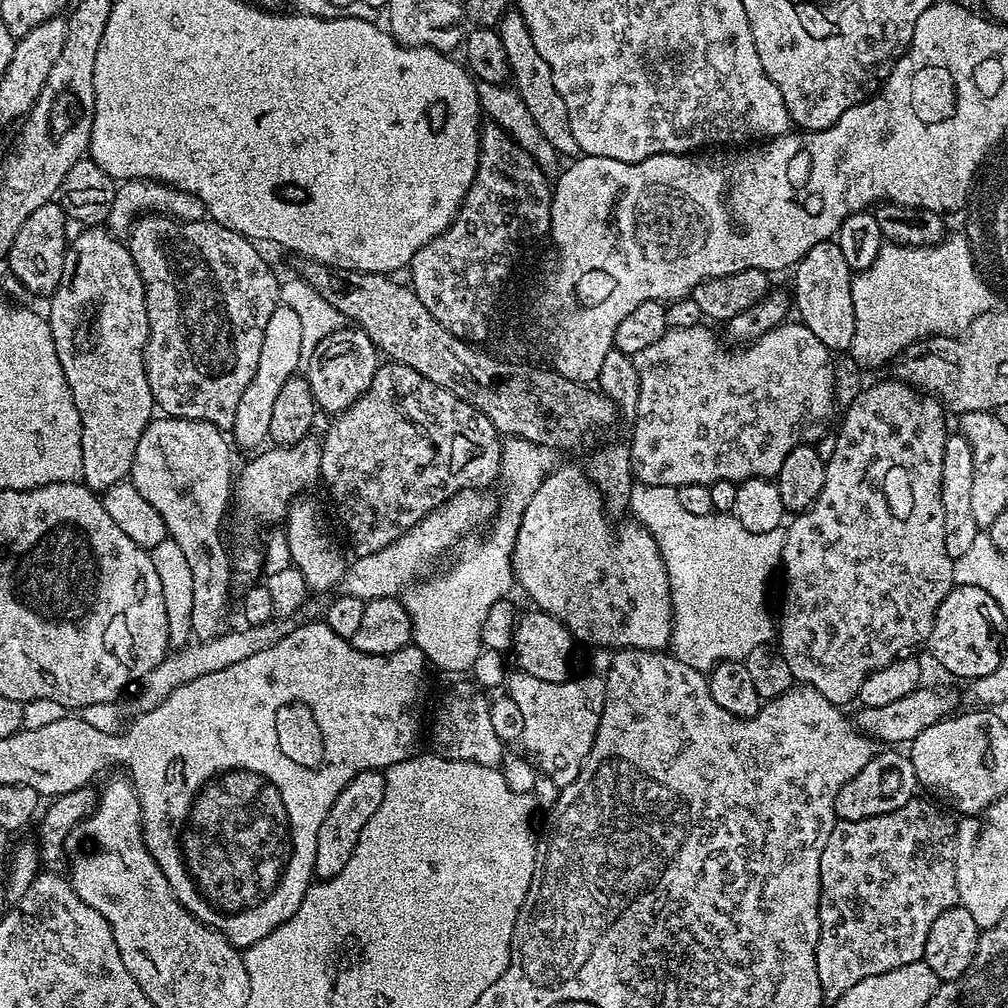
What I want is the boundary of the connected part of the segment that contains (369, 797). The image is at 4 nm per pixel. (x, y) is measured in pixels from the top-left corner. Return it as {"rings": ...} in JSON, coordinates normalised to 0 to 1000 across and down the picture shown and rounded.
{"rings":[[[368,762],[347,772],[339,788],[331,792],[331,800],[327,800],[323,812],[319,812],[319,819],[315,819],[315,835],[310,860],[314,874],[326,873],[343,863],[343,855],[347,855],[347,847],[351,847],[351,839],[355,839],[359,819],[363,819],[363,815],[371,812],[375,800],[379,800],[379,788],[382,784],[381,766]]]}

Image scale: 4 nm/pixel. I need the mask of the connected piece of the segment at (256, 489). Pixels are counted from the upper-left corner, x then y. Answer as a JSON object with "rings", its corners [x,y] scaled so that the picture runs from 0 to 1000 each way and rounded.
{"rings":[[[306,432],[303,437],[294,440],[267,443],[267,448],[258,446],[253,449],[250,460],[242,465],[237,465],[232,476],[232,500],[238,505],[234,508],[234,517],[230,520],[230,536],[228,532],[228,551],[230,554],[230,565],[235,572],[254,571],[258,563],[262,560],[262,552],[258,549],[258,527],[261,524],[270,524],[273,520],[281,521],[286,514],[286,506],[294,497],[303,491],[302,488],[310,479],[317,476],[317,442],[318,438],[313,437],[313,432]]]}

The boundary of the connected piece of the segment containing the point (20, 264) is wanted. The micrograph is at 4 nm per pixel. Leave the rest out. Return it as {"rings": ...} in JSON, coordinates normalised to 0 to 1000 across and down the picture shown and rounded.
{"rings":[[[53,200],[46,204],[38,204],[26,220],[22,220],[22,228],[14,232],[14,240],[10,244],[6,261],[12,269],[12,274],[28,290],[36,294],[51,295],[55,290],[58,280],[62,280],[62,264],[63,253],[69,241],[68,235],[63,235],[63,229],[69,225],[69,219],[63,212],[63,207],[59,201]]]}

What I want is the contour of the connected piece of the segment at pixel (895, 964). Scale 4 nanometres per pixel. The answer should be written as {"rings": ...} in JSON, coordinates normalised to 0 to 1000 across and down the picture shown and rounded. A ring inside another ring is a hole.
{"rings":[[[906,792],[903,796],[899,796],[899,800],[891,800],[891,804],[883,808],[871,808],[871,812],[855,812],[851,815],[830,813],[827,823],[823,823],[823,831],[819,835],[819,843],[815,843],[815,855],[813,856],[813,930],[810,939],[812,974],[815,974],[815,986],[818,993],[824,994],[835,990],[839,982],[851,978],[851,974],[859,970],[867,970],[871,966],[879,966],[895,958],[914,955],[919,942],[919,927],[923,927],[923,919],[927,919],[935,903],[949,900],[948,817],[935,803],[928,802],[921,794],[913,793]]]}

